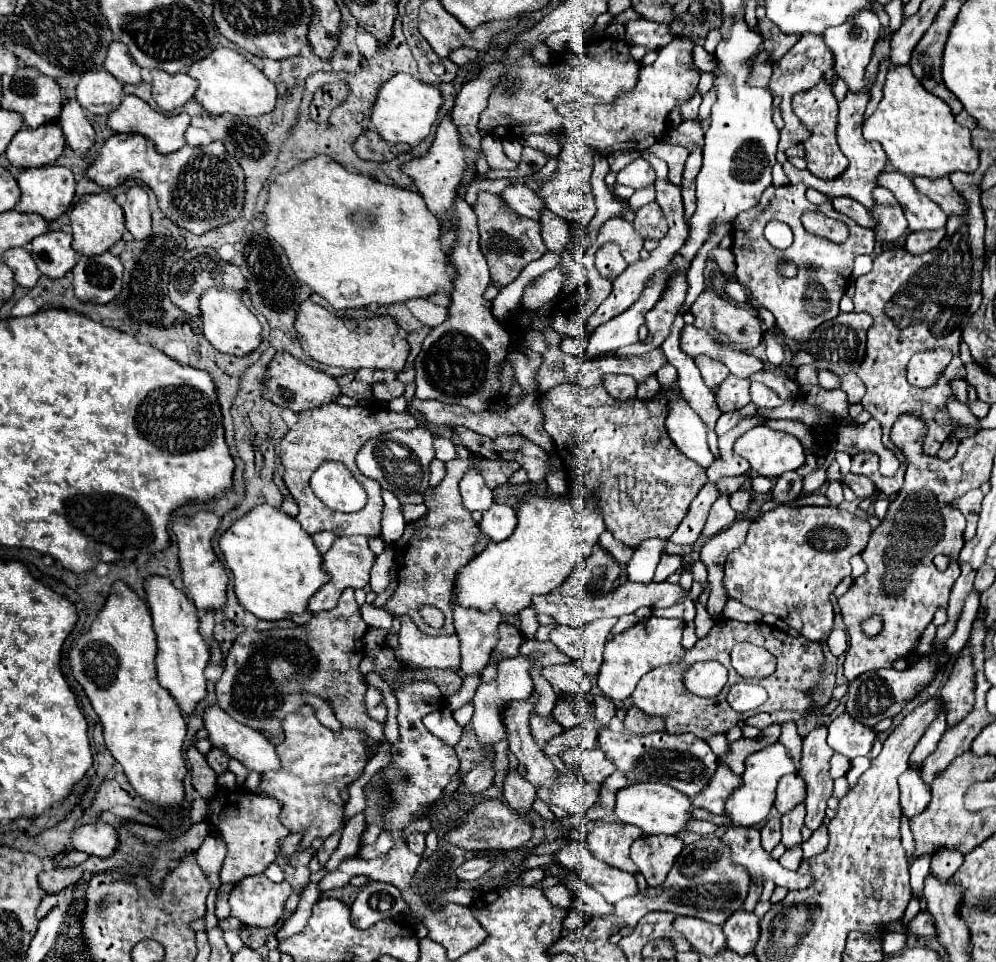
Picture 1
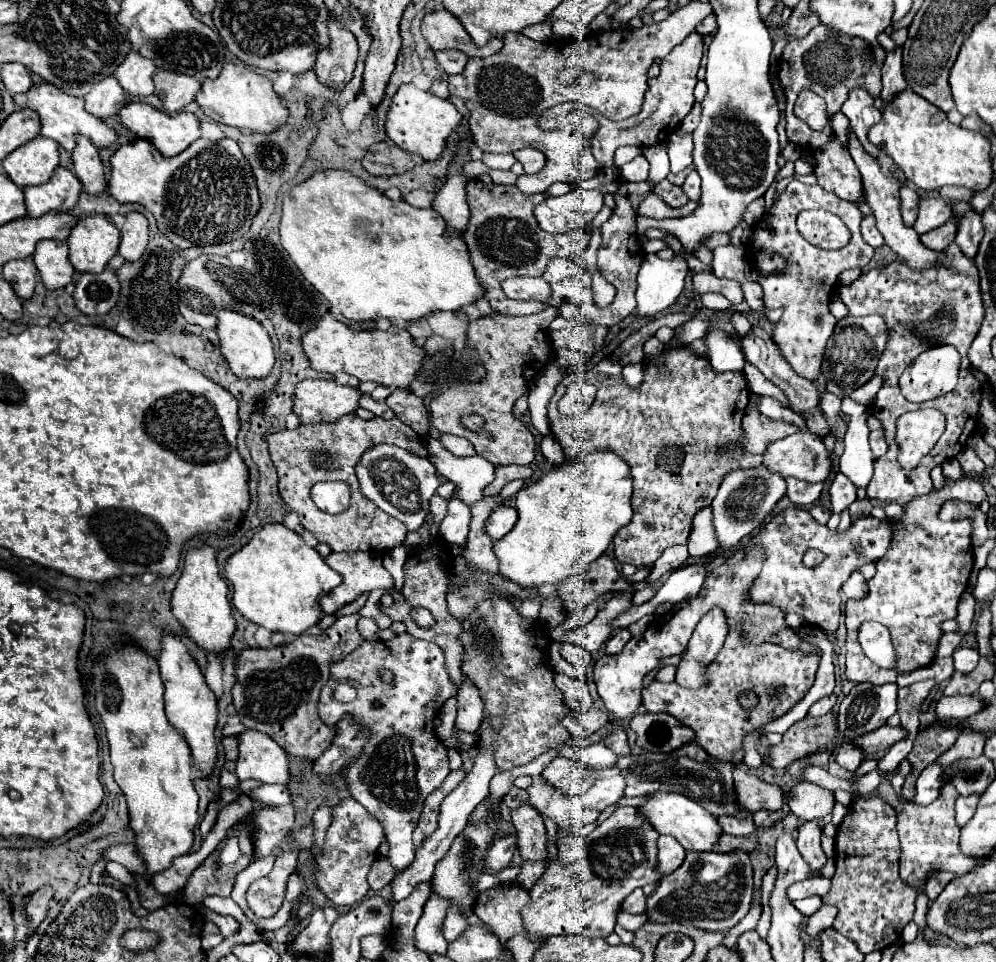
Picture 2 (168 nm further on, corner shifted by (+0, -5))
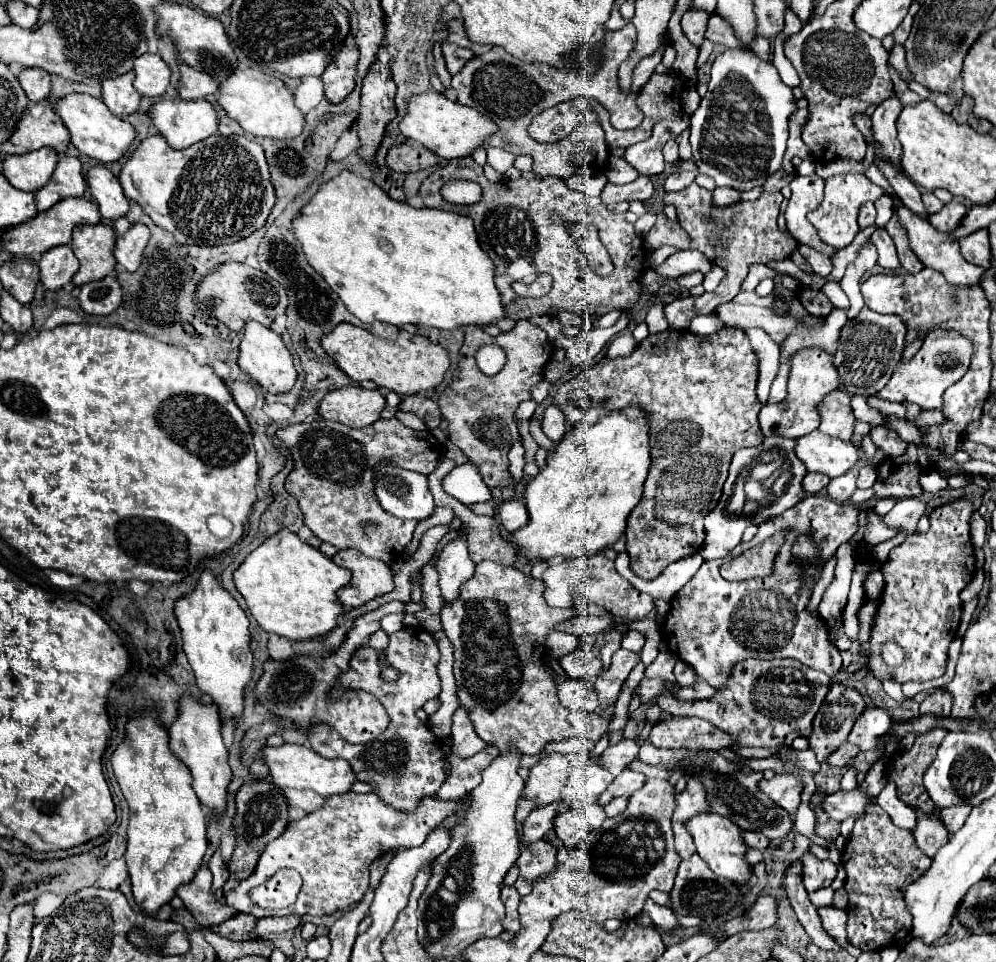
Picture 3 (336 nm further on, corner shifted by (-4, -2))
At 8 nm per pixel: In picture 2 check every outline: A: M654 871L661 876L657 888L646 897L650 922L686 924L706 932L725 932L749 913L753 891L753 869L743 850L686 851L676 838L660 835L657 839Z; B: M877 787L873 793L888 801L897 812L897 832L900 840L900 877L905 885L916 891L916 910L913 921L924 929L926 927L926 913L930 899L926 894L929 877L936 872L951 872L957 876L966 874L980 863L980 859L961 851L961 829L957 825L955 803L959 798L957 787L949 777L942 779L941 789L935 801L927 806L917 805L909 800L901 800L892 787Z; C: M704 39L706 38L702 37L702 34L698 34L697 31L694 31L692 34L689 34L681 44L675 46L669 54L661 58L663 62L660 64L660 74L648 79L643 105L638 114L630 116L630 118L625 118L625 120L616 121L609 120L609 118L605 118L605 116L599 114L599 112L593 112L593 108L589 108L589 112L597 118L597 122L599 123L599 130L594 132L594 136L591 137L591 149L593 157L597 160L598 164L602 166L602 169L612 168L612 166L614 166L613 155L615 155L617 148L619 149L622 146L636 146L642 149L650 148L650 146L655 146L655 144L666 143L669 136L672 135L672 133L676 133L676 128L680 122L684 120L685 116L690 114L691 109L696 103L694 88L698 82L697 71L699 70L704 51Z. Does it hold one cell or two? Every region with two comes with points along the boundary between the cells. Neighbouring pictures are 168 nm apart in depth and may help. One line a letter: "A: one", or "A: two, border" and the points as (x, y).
A: two, border (686, 851), (682, 862), (674, 870), (661, 877)
B: one
C: one

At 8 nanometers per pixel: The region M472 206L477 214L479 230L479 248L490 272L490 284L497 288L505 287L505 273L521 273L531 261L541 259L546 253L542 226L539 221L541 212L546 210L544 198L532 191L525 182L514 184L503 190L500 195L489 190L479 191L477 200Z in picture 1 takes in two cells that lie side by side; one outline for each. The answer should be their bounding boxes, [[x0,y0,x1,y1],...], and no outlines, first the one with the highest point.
[[500,182,547,221],[472,190,546,288]]

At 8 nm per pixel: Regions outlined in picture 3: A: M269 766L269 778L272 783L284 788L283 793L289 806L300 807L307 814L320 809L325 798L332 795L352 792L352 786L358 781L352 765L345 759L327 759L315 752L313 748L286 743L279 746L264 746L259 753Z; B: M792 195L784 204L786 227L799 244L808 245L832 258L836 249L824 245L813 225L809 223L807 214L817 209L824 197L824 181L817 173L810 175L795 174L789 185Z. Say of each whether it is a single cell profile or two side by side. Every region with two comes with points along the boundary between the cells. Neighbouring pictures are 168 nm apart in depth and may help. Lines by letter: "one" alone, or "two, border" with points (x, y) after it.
A: two, border (284, 788), (309, 789), (324, 798)
B: one

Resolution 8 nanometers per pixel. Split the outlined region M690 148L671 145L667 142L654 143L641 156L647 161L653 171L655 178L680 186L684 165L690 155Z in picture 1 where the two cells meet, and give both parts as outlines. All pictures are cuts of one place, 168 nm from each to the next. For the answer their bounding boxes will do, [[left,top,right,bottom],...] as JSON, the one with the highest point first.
[[649,142,690,186],[641,149,669,182]]

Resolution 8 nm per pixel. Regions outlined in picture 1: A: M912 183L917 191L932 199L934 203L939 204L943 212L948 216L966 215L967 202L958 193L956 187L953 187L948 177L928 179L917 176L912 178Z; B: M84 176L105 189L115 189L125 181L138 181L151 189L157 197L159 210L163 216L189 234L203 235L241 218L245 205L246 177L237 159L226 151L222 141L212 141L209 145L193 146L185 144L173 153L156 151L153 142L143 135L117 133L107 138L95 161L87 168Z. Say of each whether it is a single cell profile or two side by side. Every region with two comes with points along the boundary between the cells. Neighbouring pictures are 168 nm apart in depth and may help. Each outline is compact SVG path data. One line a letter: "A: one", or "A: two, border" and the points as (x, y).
A: one
B: one

